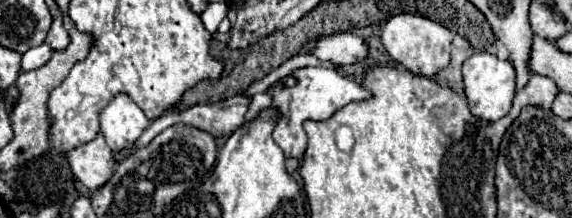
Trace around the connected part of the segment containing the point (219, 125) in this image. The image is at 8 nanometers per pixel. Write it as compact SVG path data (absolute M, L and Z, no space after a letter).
M240 93L240 95L234 95L234 97L218 101L218 103L194 105L186 111L166 111L142 133L142 137L138 139L134 149L148 145L160 131L164 131L166 127L170 127L174 123L184 123L190 127L204 129L204 131L212 133L214 137L230 135L244 123L248 105L250 105L250 97Z

